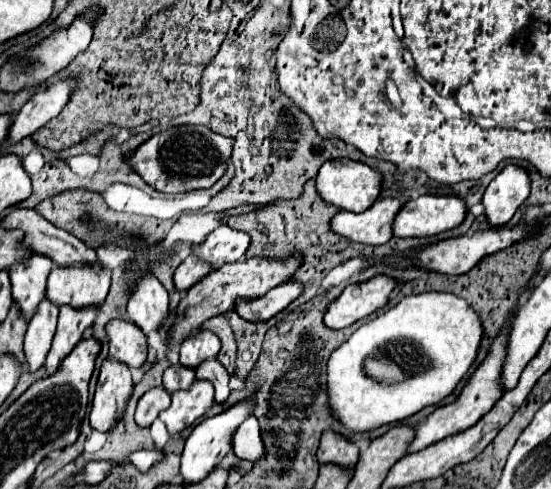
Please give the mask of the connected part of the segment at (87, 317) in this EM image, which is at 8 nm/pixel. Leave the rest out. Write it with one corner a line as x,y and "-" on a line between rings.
61,306
59,308
59,322
57,322
57,332
53,338
53,346
47,354
45,370
47,374
55,374
55,370
61,366
63,358
71,354
75,344
83,338
83,332
93,324
95,320
95,308
83,308
75,310
71,306

